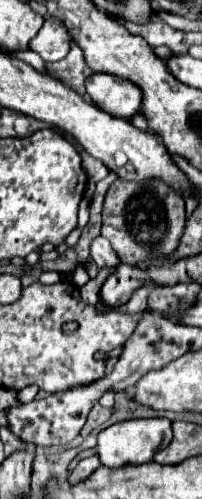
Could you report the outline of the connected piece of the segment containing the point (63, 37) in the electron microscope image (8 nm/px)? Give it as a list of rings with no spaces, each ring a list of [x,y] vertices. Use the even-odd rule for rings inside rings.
[[[49,17],[49,19],[45,19],[37,37],[31,39],[29,49],[39,53],[43,57],[43,61],[53,63],[53,61],[63,59],[69,53],[69,45],[71,45],[71,37],[69,37],[69,31],[65,29],[65,25],[59,19]]]

